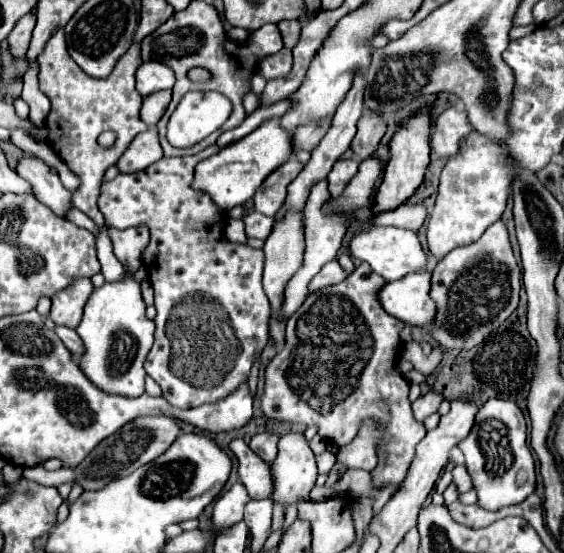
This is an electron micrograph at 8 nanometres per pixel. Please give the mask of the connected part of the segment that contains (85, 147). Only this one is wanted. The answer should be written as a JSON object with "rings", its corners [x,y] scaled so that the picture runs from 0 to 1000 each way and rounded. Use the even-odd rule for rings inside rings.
{"rings":[[[110,51],[85,71],[82,89],[67,103],[67,118],[71,118],[67,128],[71,165],[89,179],[89,204],[82,212],[85,262],[145,324],[145,338],[128,349],[131,374],[149,382],[156,392],[163,392],[170,407],[184,410],[184,389],[174,378],[174,349],[177,349],[184,309],[209,291],[213,277],[220,277],[220,269],[241,248],[241,241],[262,233],[259,222],[248,215],[252,172],[238,157],[238,132],[252,118],[248,81],[238,78],[227,89],[227,96],[213,103],[213,110],[206,114],[202,128],[191,139],[167,143],[156,139],[128,110]],[[184,237],[202,237],[209,244],[206,259],[195,269],[174,262],[174,244]]]}

